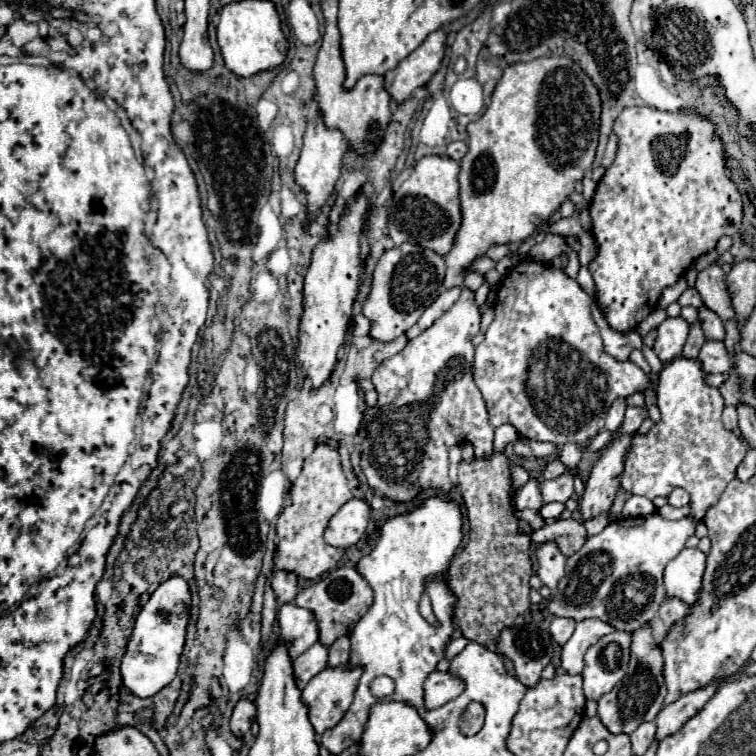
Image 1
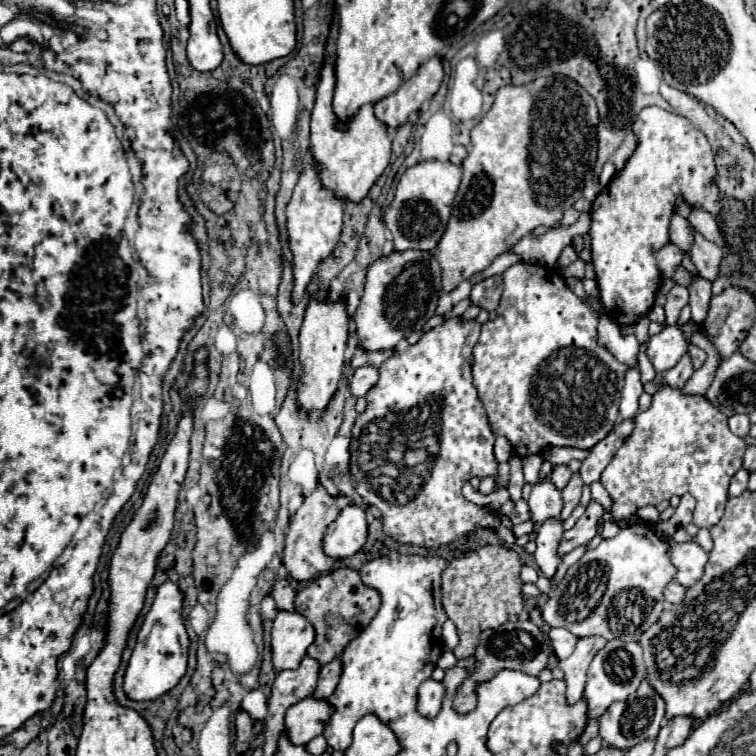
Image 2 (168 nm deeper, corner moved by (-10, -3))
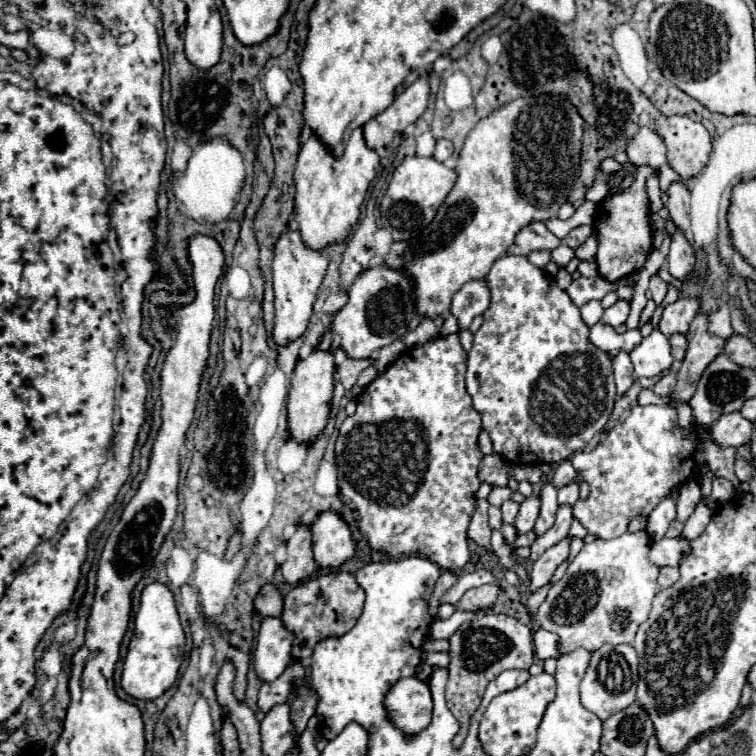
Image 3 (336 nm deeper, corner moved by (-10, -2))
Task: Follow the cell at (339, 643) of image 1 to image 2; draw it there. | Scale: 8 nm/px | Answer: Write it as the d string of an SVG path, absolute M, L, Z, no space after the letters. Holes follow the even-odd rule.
M334 658L330 664L324 664L322 672L320 672L320 678L318 678L318 688L314 690L314 698L326 700L334 692L336 684L340 680L340 674L342 674L340 658Z

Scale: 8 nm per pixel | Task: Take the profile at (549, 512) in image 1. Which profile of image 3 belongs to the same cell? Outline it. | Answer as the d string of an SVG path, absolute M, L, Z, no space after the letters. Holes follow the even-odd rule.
M508 499L508 501L502 503L500 509L502 509L502 521L504 521L504 523L514 523L514 519L516 519L516 515L518 515L518 511L520 511L520 503Z

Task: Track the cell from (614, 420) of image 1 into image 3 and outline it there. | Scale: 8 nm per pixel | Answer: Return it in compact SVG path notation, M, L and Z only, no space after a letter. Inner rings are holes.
M618 353L614 357L614 379L618 387L618 395L624 395L634 383L634 367L628 353Z

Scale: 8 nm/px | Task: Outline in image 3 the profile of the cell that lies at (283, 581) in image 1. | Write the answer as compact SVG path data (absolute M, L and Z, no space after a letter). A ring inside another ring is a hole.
M268 583L260 589L258 597L254 599L254 607L262 617L280 617L284 607L284 597L272 583Z

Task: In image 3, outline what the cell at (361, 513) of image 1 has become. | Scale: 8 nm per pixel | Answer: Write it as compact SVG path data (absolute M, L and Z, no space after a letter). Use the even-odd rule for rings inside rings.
M336 511L320 513L318 521L312 523L312 543L316 563L330 569L338 569L356 551L352 529Z

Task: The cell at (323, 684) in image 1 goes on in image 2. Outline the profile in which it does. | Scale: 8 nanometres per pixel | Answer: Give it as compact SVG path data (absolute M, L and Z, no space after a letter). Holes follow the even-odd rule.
M306 698L290 706L284 716L284 730L290 736L290 744L304 746L314 736L324 732L324 724L330 718L330 704L326 700Z

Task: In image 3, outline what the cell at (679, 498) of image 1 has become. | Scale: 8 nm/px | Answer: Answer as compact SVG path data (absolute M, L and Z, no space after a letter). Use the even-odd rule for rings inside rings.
M688 481L688 483L684 483L682 487L680 487L680 499L678 499L678 515L676 515L676 519L678 521L686 521L692 513L694 513L694 509L696 509L696 505L698 505L698 501L700 501L700 485L696 483L696 481Z

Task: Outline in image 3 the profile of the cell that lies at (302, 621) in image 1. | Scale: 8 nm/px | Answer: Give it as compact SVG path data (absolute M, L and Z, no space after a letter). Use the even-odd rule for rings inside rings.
M264 617L256 651L254 651L254 667L262 681L274 681L292 661L292 643L294 633L286 629L282 619Z

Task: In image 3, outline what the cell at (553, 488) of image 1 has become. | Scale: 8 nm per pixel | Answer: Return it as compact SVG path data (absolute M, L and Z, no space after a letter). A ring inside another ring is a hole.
M534 495L524 499L524 503L520 505L520 513L518 519L514 521L514 527L518 529L518 533L528 533L532 531L538 517L540 517L540 497Z

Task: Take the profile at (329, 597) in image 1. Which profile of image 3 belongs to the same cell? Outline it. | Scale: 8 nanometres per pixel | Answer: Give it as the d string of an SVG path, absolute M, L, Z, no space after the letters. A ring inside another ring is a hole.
M330 571L326 575L308 579L294 587L290 593L284 595L284 613L282 621L286 629L294 633L294 659L310 659L314 647L328 637L342 637L346 635L362 615L364 607L364 591L356 583L352 573L344 571Z

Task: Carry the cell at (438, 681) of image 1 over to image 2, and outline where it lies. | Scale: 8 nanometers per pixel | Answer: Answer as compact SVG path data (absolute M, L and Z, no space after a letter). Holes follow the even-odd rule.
M424 680L418 688L418 700L416 700L416 712L426 718L434 718L440 712L444 696L444 686L436 680Z

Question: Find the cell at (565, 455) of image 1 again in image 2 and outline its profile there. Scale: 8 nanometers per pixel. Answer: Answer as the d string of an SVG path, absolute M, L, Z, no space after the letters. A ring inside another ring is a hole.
M578 472L572 476L572 480L568 482L568 486L562 490L562 502L564 502L564 508L560 512L560 518L562 520L568 520L568 516L572 514L572 510L578 506L580 502L580 492L582 492L582 480L578 476Z

